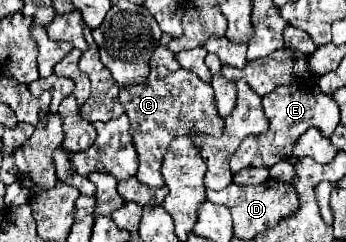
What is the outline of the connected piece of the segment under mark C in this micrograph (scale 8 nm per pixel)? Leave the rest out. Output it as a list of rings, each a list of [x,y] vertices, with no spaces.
[[[152,68],[146,82],[120,88],[120,104],[130,118],[130,134],[140,158],[140,168],[136,176],[142,184],[150,188],[158,188],[164,184],[160,166],[164,154],[168,152],[168,144],[176,136],[186,136],[192,128],[214,136],[222,134],[222,118],[218,116],[214,106],[212,86],[184,68],[176,72],[170,72],[166,68]]]

